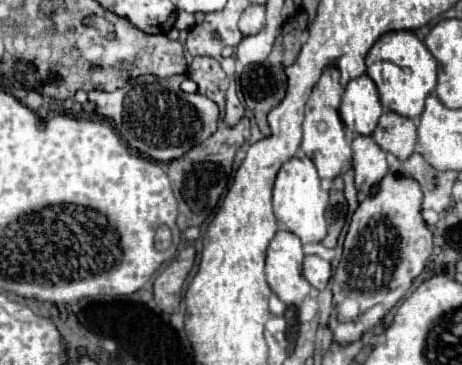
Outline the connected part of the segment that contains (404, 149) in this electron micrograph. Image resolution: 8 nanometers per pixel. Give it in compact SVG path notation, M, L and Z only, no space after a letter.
M384 111L372 137L384 151L404 161L414 153L416 125L408 117L402 117L394 111Z

